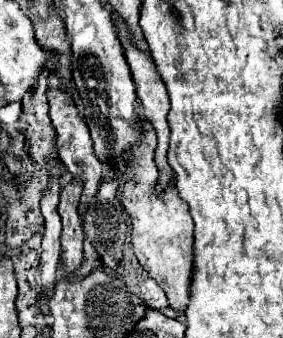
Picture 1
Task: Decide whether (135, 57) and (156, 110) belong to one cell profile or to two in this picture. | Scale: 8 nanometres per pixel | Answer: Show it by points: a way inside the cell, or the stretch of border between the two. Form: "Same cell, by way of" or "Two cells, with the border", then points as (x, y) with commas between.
Same cell, by way of (150, 84)

